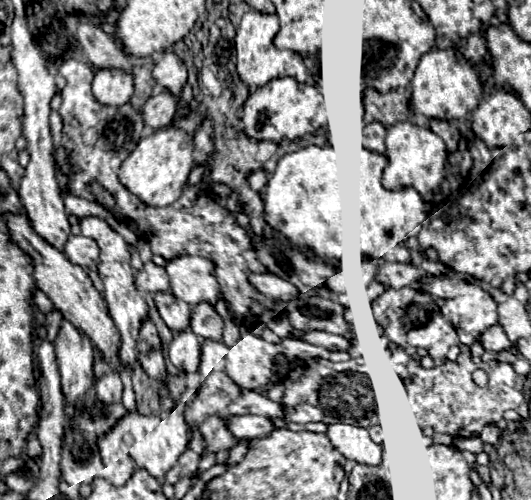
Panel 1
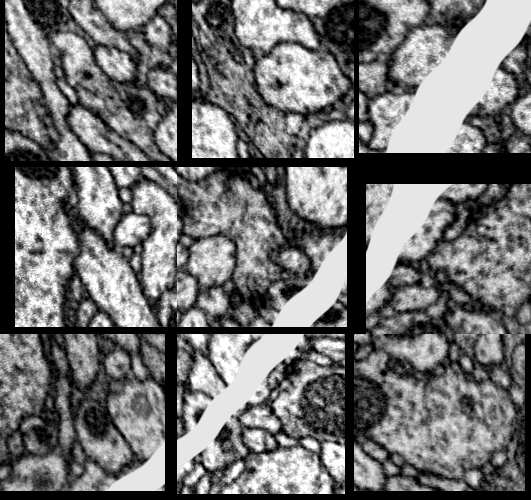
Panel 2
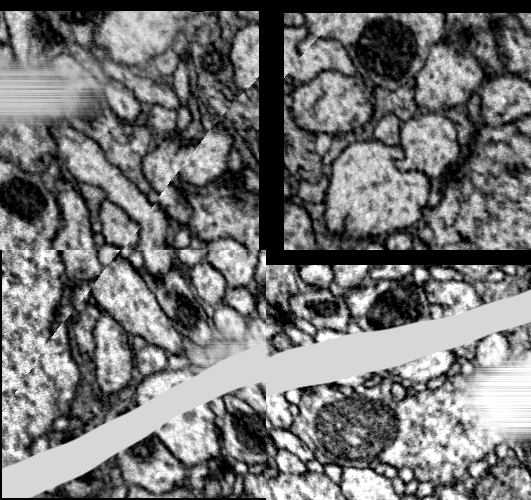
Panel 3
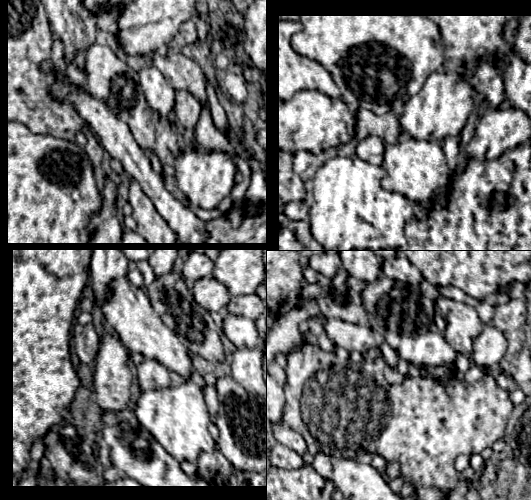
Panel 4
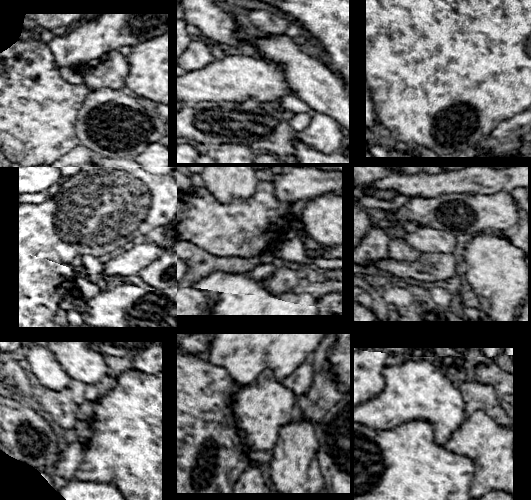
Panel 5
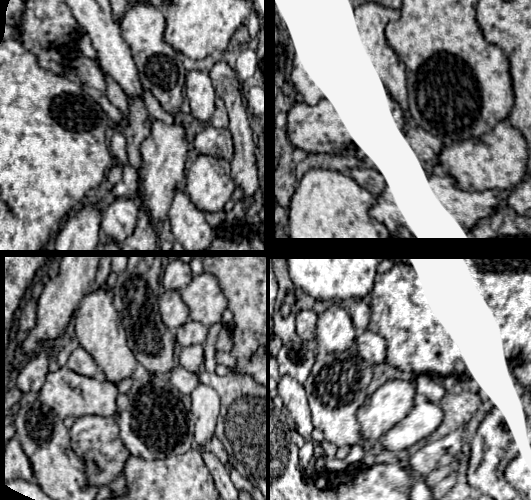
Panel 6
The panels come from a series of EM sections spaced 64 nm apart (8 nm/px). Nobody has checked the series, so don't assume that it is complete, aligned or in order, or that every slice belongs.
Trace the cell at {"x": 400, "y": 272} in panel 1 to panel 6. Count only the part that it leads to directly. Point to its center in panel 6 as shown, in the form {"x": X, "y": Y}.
{"x": 372, "y": 349}

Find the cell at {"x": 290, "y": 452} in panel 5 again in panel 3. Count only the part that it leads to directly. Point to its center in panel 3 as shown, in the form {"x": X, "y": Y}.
{"x": 450, "y": 74}

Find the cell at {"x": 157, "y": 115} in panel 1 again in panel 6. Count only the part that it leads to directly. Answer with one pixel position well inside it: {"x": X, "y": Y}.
{"x": 220, "y": 120}

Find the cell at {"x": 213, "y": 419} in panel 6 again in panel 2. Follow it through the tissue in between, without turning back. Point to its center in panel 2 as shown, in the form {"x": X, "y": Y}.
{"x": 228, "y": 354}

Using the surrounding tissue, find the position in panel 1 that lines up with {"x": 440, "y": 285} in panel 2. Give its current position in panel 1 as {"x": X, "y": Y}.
{"x": 429, "y": 264}

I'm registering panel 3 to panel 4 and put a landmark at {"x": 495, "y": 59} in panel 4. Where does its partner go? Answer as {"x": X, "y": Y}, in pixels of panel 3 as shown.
{"x": 489, "y": 31}

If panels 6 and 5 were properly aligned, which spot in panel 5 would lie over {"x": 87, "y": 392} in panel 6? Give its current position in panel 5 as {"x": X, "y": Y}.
{"x": 158, "y": 74}

